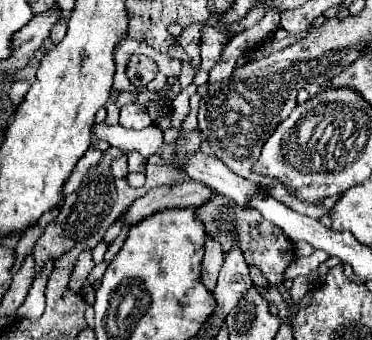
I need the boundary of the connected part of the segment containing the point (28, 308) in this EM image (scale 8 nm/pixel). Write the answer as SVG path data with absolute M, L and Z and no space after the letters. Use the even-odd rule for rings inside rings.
M50 263L50 267L46 267L46 271L42 271L34 279L34 283L32 283L32 287L30 287L24 303L18 309L18 319L36 321L38 315L44 313L44 307L46 307L46 303L44 303L44 289L46 289L46 283L48 283L48 275L50 273L52 273L52 263Z

